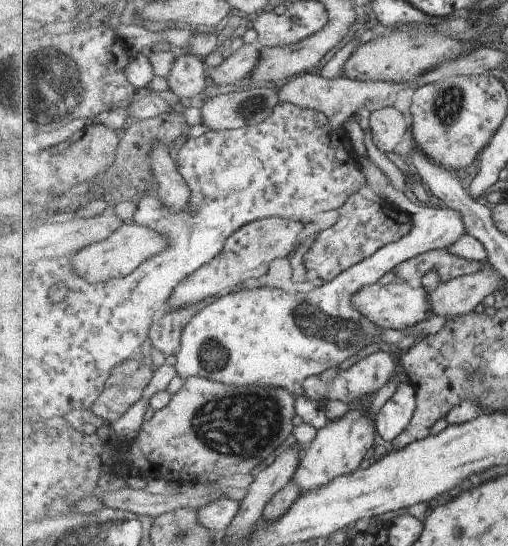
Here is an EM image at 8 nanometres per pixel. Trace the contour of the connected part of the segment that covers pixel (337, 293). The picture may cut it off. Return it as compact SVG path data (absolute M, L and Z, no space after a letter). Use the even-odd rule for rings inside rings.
M358 156L358 161L367 175L367 189L374 196L392 200L411 217L413 228L408 235L386 244L336 279L307 293L292 294L279 287L250 283L239 292L208 299L184 328L180 349L176 353L178 376L185 381L201 377L234 387L275 387L296 393L309 378L344 365L348 357L360 353L360 349L369 343L376 343L384 333L384 328L378 328L355 308L353 295L359 289L380 281L406 260L430 250L448 248L466 235L465 221L458 210L416 205L402 191L390 185L388 175L384 175L380 167L361 156Z

